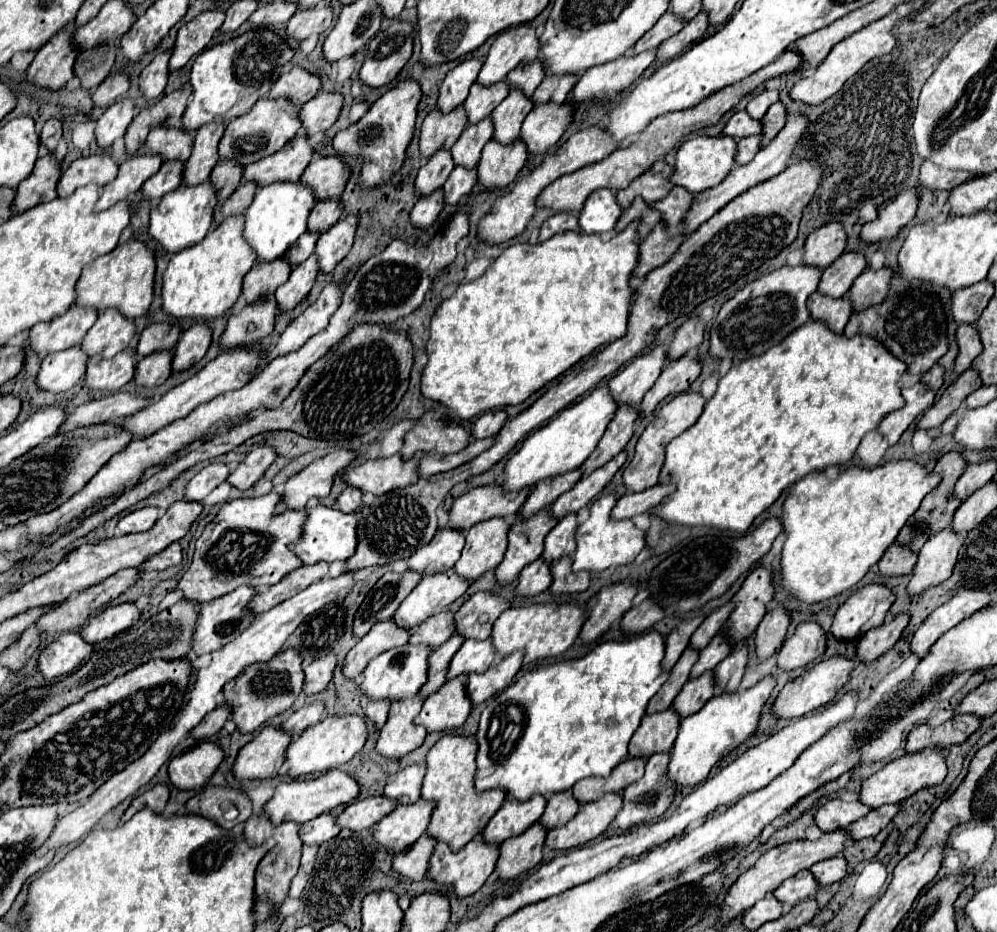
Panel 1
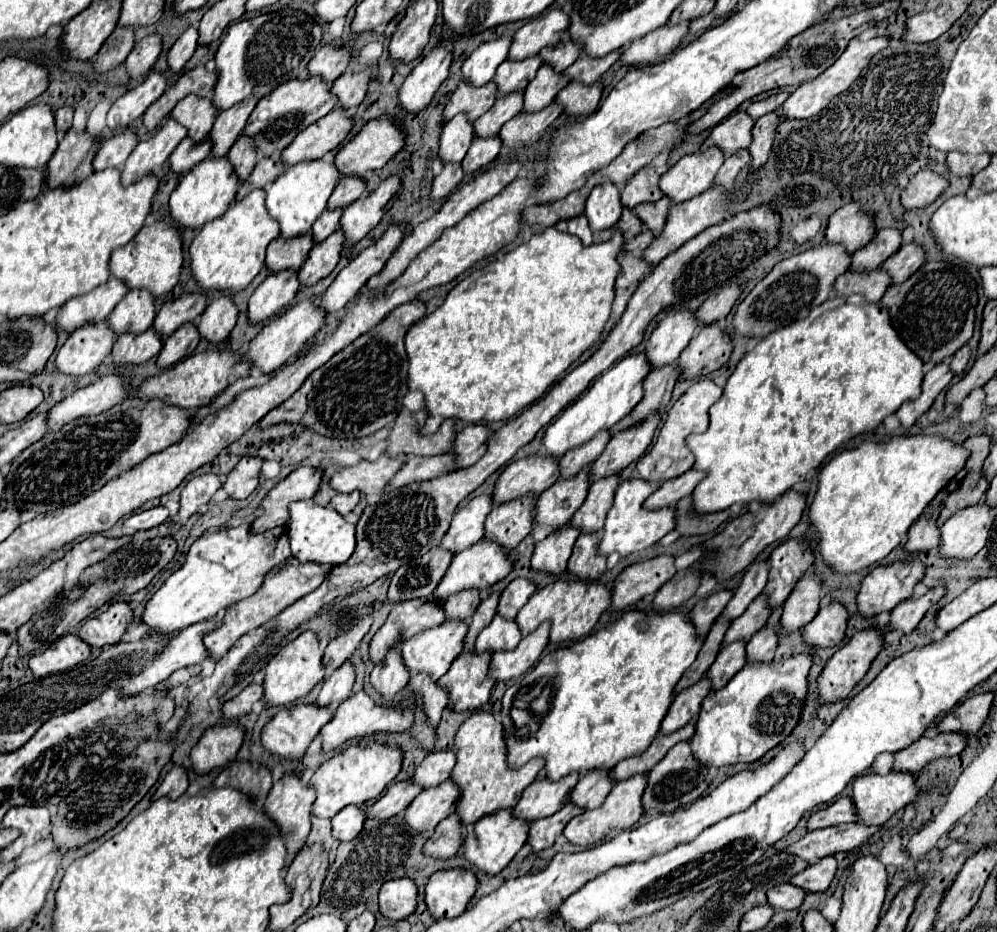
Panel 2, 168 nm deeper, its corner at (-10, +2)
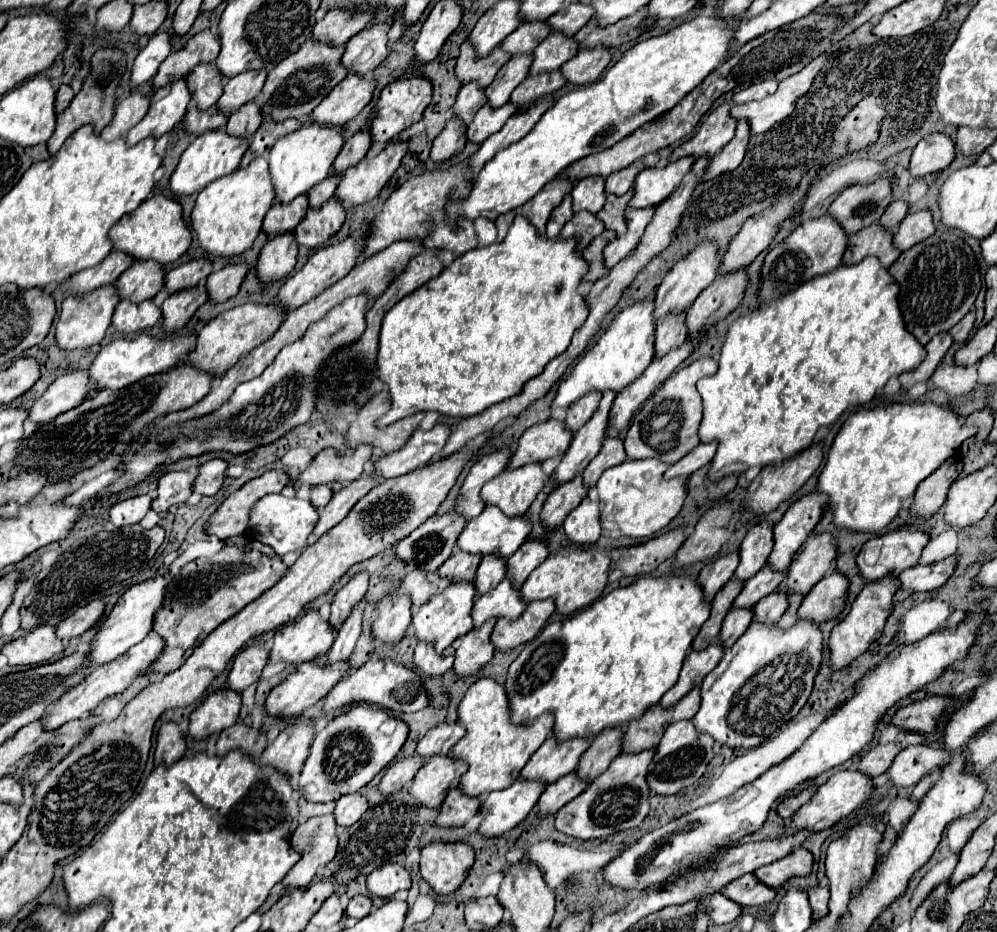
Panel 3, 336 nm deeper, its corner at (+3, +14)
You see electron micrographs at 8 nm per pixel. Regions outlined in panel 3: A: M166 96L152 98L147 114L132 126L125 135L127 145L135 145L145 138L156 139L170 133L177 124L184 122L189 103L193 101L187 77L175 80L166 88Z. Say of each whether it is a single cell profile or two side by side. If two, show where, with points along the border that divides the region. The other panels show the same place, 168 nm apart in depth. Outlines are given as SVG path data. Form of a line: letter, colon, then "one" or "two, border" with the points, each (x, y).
A: one

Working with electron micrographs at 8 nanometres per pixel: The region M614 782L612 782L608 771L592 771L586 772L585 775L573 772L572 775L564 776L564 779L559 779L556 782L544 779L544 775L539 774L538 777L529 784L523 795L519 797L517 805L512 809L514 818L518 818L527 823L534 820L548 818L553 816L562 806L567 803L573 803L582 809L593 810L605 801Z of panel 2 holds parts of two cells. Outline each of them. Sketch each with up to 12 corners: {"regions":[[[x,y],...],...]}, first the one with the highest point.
{"regions":[[[608,771],[586,772],[570,803],[593,810],[613,785]],[[579,773],[552,782],[539,774],[512,809],[530,823],[570,803]]]}

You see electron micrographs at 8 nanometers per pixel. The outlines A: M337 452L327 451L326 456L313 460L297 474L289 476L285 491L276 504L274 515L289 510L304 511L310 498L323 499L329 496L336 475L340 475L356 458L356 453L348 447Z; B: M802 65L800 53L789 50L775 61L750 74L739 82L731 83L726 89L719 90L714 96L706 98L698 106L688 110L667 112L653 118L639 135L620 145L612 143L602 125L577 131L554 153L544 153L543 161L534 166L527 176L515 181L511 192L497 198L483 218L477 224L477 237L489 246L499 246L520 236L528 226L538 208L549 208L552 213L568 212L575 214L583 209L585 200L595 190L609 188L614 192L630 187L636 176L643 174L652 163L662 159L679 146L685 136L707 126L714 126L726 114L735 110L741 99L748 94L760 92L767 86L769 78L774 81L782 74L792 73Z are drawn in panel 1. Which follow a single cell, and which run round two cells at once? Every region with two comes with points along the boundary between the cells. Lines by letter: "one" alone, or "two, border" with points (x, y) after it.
A: one
B: two, border (627, 143), (598, 161), (563, 174), (553, 181), (536, 198), (537, 208)

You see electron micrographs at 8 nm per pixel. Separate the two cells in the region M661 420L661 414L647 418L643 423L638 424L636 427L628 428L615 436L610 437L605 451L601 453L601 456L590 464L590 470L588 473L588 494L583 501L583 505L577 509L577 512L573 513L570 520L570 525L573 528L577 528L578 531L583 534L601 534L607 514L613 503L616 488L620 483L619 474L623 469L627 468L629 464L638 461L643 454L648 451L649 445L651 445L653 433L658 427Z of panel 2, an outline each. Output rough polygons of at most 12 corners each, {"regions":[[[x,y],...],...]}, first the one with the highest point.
{"regions":[[[661,414],[610,437],[588,484],[619,475],[648,451]],[[613,475],[590,485],[571,527],[601,534],[620,483]]]}

